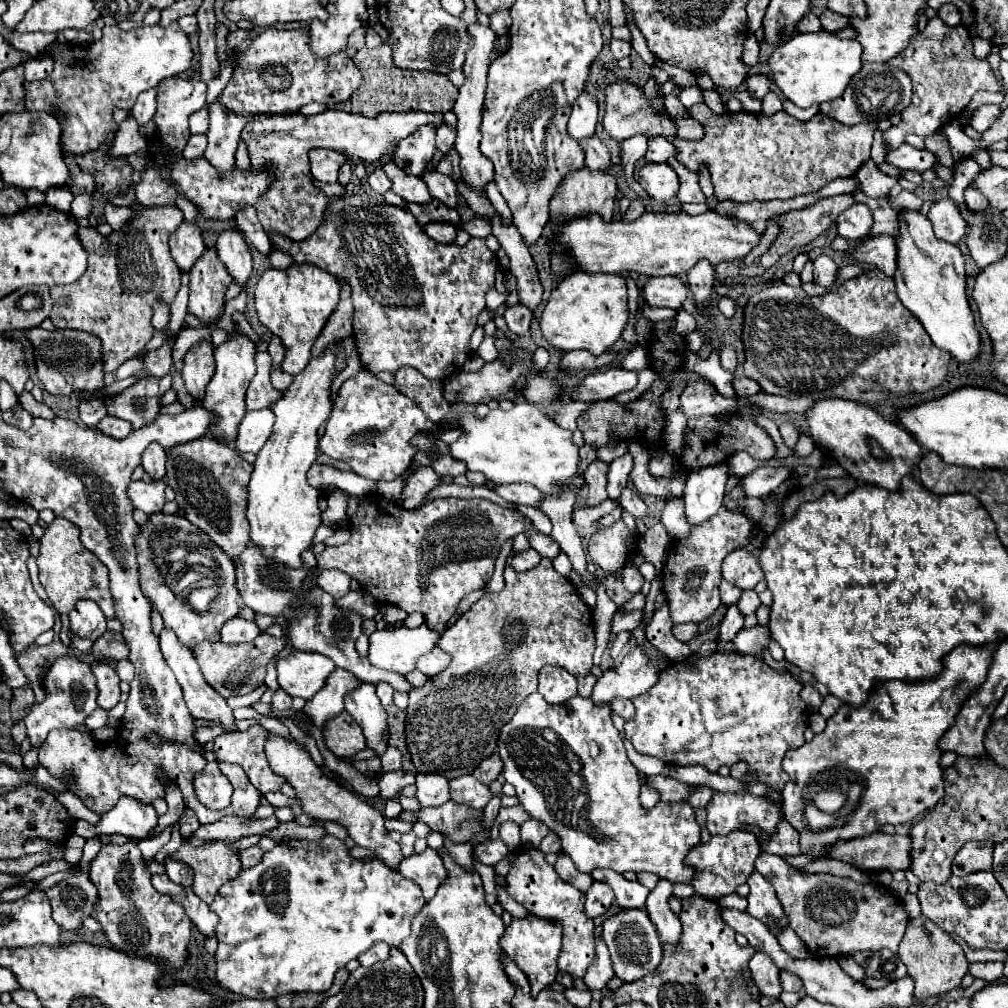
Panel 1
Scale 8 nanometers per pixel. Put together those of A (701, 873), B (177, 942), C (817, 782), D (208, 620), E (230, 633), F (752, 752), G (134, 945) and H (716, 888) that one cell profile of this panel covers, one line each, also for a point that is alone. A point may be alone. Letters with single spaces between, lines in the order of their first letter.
A H
B G
C
D
E
F

